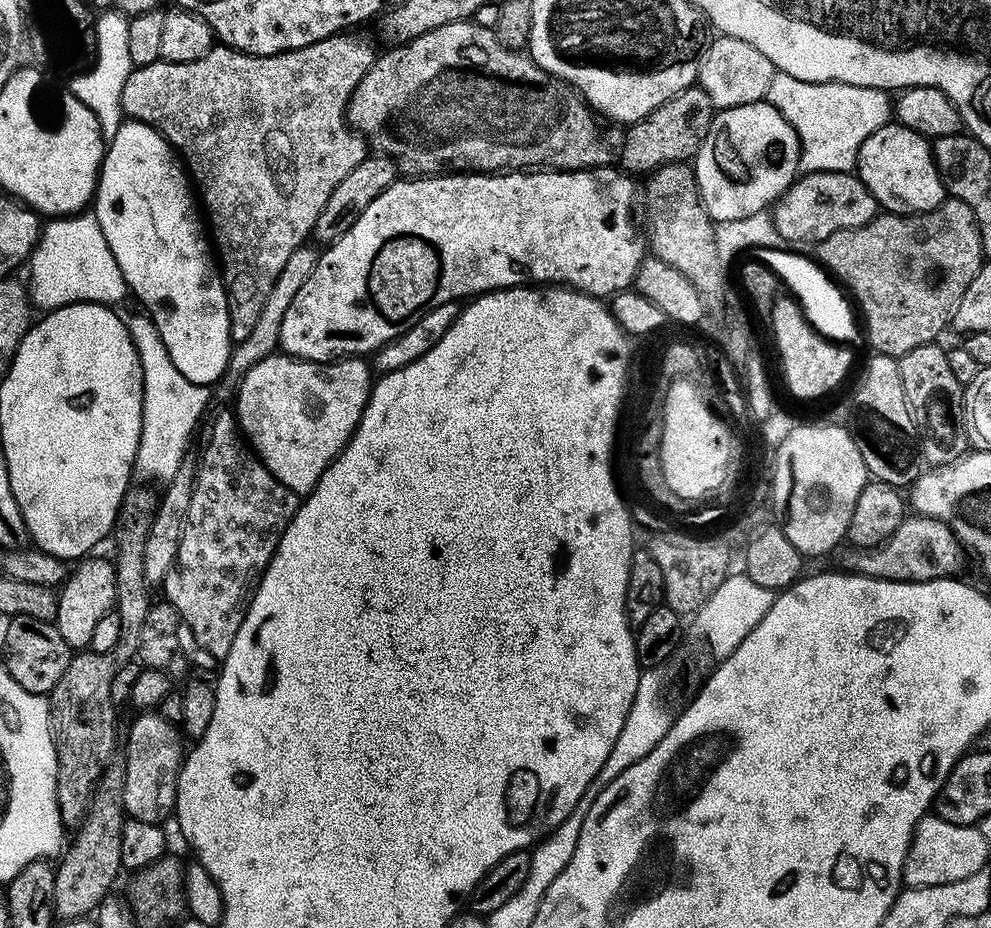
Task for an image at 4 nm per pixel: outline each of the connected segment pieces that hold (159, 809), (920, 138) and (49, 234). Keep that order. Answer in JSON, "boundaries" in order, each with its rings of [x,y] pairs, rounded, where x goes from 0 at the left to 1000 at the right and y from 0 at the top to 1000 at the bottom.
{"boundaries":[[[[145,765],[138,772],[141,773],[129,784],[129,803],[123,806],[127,830],[125,874],[134,884],[161,888],[175,878],[178,869],[178,844],[188,814],[187,798],[183,786],[163,774],[157,765]]],[[[903,131],[882,140],[882,144],[878,144],[874,153],[870,153],[864,167],[862,185],[874,200],[874,205],[882,209],[885,221],[893,230],[902,233],[937,228],[955,213],[937,148]]],[[[89,226],[80,231],[49,236],[43,242],[40,259],[36,262],[36,267],[30,277],[31,289],[30,322],[37,333],[44,332],[40,334],[66,332],[69,328],[117,330],[117,327],[127,319],[123,291],[119,291],[119,282],[115,282],[115,274],[111,274],[111,265],[103,252],[103,244],[97,238],[96,232]]]]}

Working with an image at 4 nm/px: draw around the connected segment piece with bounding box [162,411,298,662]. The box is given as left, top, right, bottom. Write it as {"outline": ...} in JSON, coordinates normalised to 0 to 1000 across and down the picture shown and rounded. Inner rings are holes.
{"outline":[[[233,443],[222,444],[210,461],[210,475],[202,487],[202,504],[197,505],[192,550],[184,571],[178,609],[165,624],[164,645],[180,657],[185,676],[198,689],[198,694],[218,713],[224,713],[236,696],[236,683],[248,666],[262,624],[279,596],[281,584],[289,567],[297,558],[301,546],[300,531],[294,530],[262,497],[261,491],[248,477],[240,454]]]}

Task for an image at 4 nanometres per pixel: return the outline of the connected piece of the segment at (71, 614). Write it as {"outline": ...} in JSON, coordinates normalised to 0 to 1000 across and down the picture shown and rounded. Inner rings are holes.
{"outline":[[[82,602],[72,613],[57,644],[57,667],[54,669],[57,678],[75,700],[85,700],[92,695],[95,688],[95,675],[99,675],[100,668],[107,666],[107,662],[117,654],[116,607],[112,602],[93,602]]]}

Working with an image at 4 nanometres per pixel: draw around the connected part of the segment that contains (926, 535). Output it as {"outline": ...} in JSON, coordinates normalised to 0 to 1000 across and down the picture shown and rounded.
{"outline":[[[913,555],[893,583],[880,591],[852,588],[843,596],[847,611],[862,621],[877,621],[902,627],[934,627],[960,622],[969,612],[971,592],[964,575],[943,556]]]}

